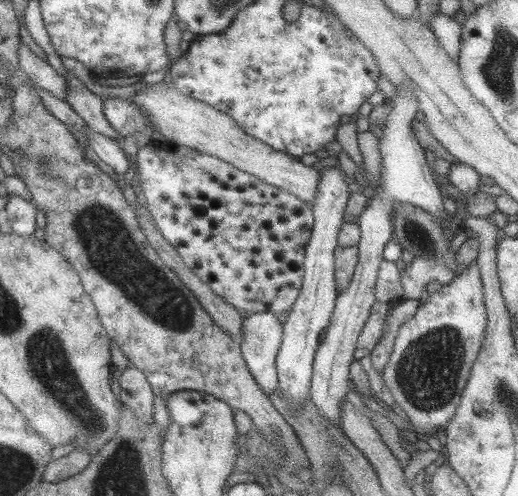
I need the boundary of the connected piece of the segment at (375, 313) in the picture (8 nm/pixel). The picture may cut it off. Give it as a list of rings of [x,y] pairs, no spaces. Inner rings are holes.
[[[374,301],[371,306],[370,316],[366,319],[363,329],[358,334],[353,359],[359,360],[361,357],[370,354],[372,348],[376,347],[381,337],[386,317],[387,305],[380,303],[380,301]]]

